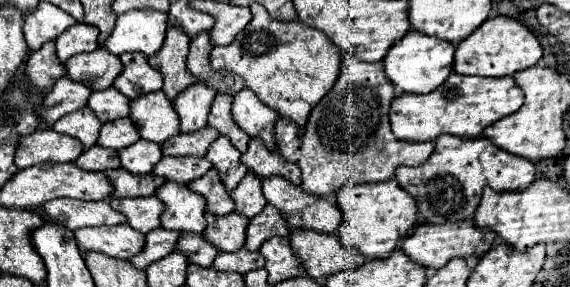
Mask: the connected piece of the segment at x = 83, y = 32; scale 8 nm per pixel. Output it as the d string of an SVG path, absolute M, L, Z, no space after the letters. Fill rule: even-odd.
M75 24L67 28L57 40L57 58L59 62L67 62L71 56L81 52L93 52L97 48L99 32L89 24Z

